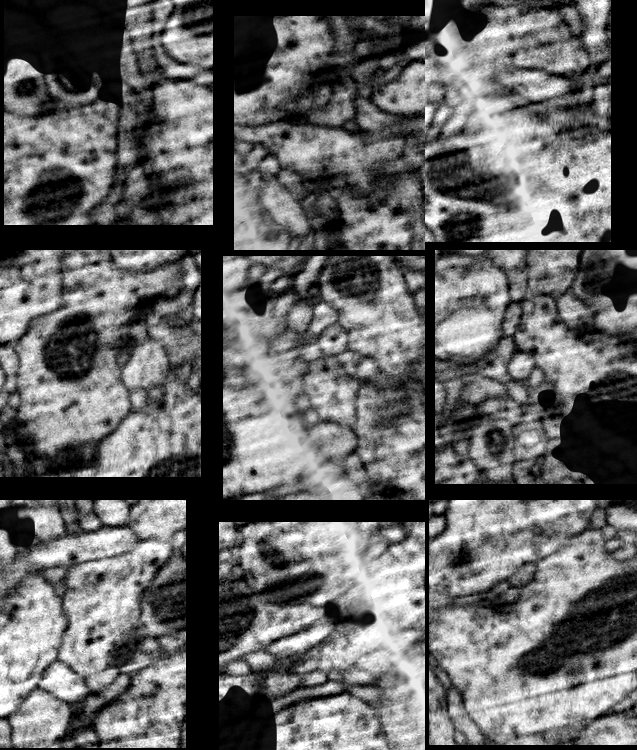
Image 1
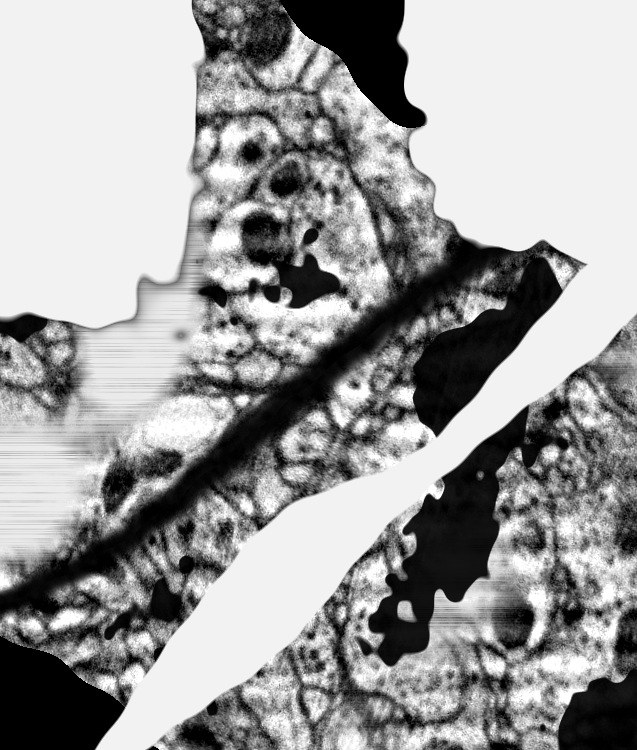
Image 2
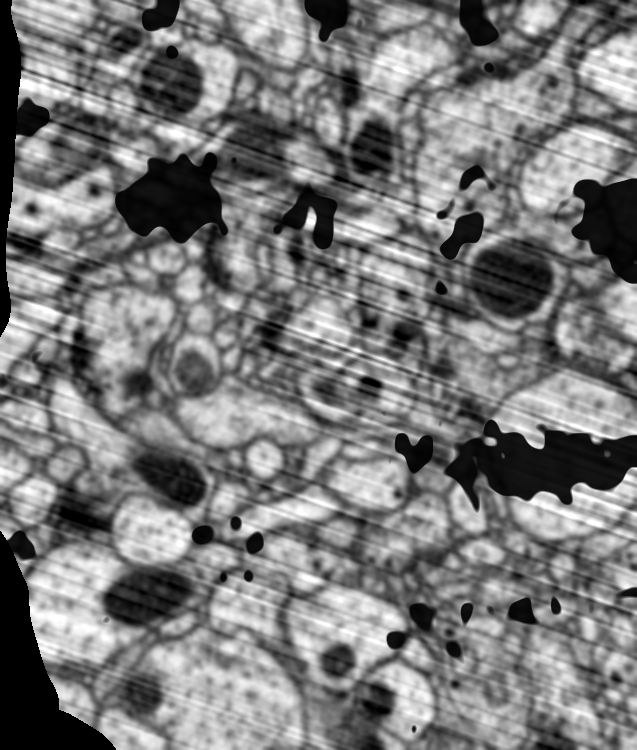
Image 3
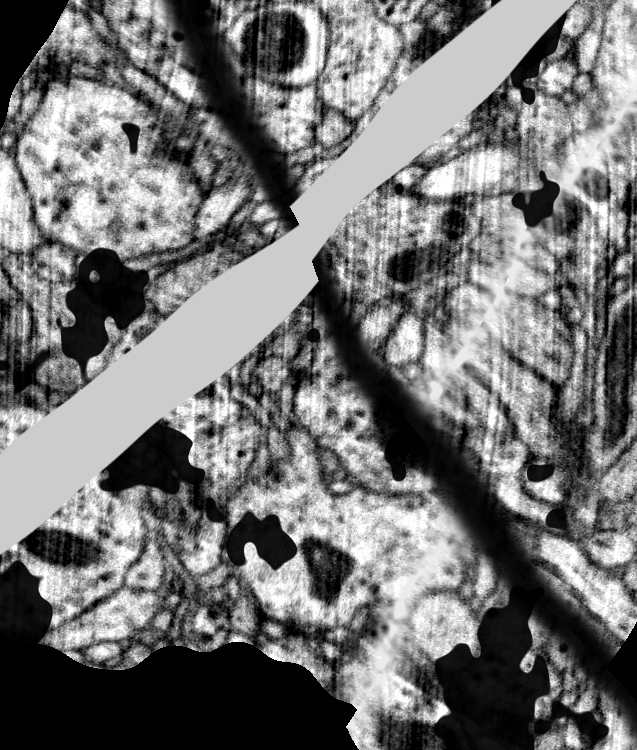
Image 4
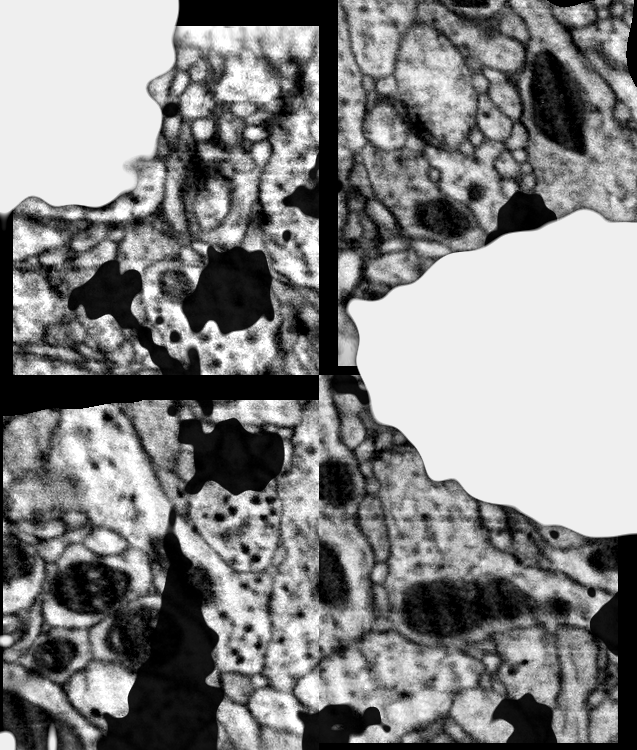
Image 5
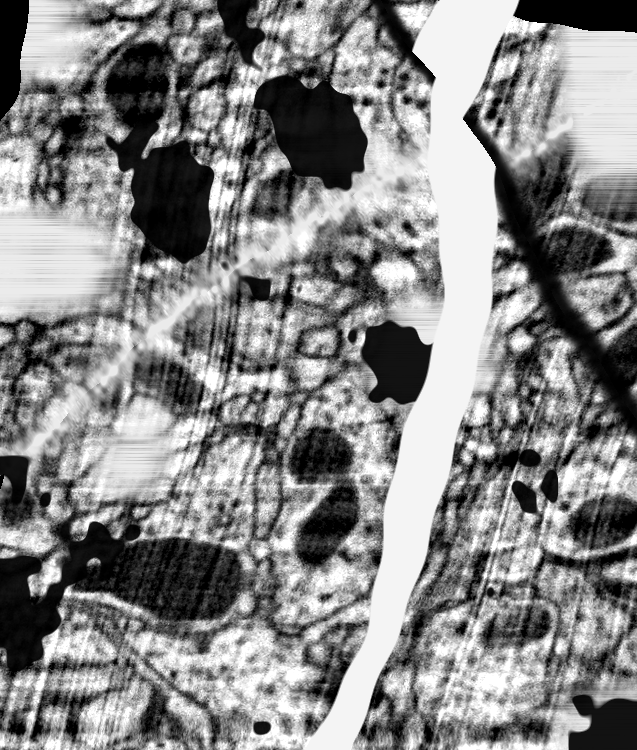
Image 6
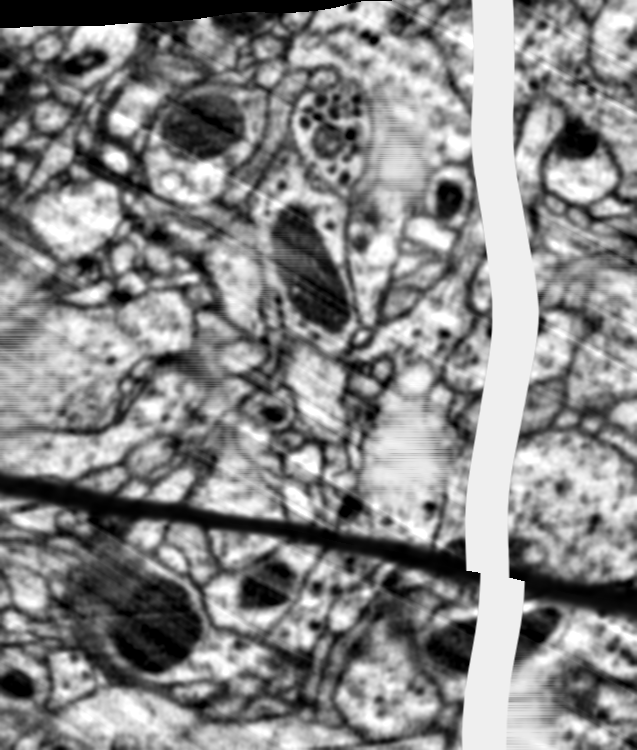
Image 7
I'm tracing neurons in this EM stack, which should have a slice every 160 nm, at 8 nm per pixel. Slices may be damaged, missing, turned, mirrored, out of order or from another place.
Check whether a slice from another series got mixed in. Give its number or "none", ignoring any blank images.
3

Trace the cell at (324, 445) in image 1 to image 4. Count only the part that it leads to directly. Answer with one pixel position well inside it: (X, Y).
(332, 130)

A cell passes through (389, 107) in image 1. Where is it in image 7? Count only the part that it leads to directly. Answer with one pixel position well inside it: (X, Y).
(555, 510)

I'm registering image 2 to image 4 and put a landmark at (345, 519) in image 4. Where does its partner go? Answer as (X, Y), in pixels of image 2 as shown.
(588, 635)

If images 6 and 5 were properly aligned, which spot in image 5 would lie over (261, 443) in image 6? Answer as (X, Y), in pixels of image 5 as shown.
(389, 468)

